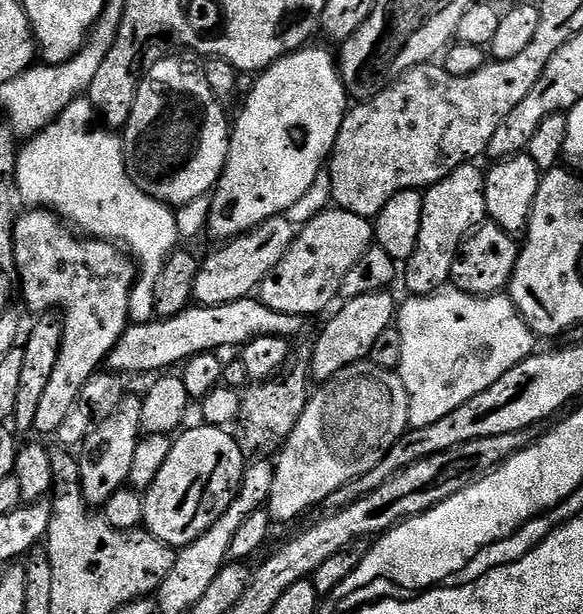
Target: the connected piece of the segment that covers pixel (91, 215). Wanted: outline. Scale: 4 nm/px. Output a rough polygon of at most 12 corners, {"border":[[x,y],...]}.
{"border":[[73,100],[18,148],[31,209],[126,248],[135,323],[181,243],[137,189],[122,138]]}

